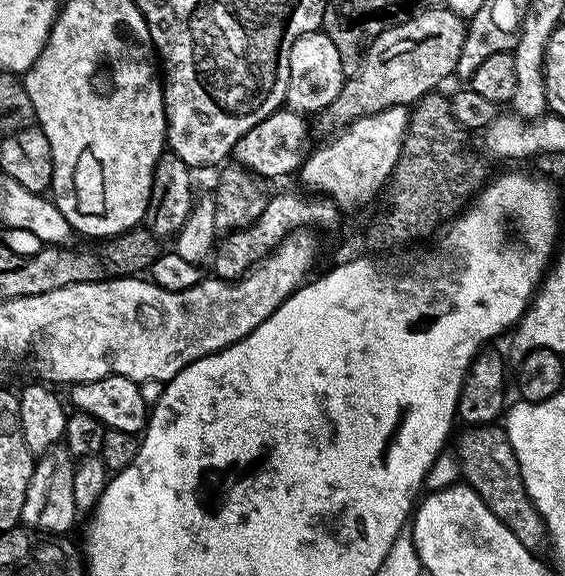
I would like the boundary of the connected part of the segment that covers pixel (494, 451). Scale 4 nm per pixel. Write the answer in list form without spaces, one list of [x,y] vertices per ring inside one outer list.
[[[503,425],[469,426],[461,429],[460,439],[456,442],[456,450],[460,453],[460,462],[464,465],[463,481],[472,487],[478,496],[522,540],[527,550],[540,552],[549,545],[548,525],[542,520],[538,508],[530,500],[524,487],[524,481],[518,468],[518,456],[514,456],[514,448],[510,444],[508,434]]]

